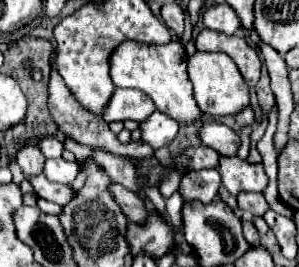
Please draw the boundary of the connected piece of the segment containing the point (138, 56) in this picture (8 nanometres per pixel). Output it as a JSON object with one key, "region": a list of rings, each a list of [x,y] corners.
{"region":[[[185,17],[185,30],[182,40],[170,40],[170,44],[162,44],[162,46],[148,46],[142,42],[122,42],[118,48],[114,48],[112,56],[110,56],[110,76],[112,82],[118,88],[138,88],[144,94],[148,94],[156,108],[160,112],[166,112],[168,116],[172,116],[178,122],[196,122],[200,118],[200,110],[194,102],[192,96],[192,84],[188,80],[188,76],[184,76],[184,60],[186,56],[182,54],[172,54],[168,56],[168,52],[184,52],[183,44],[192,39],[194,26],[189,17]]]}

